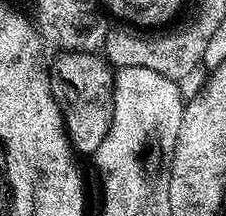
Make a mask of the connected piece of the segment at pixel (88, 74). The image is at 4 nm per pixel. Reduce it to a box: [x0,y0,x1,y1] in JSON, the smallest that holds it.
[54,52,114,155]

